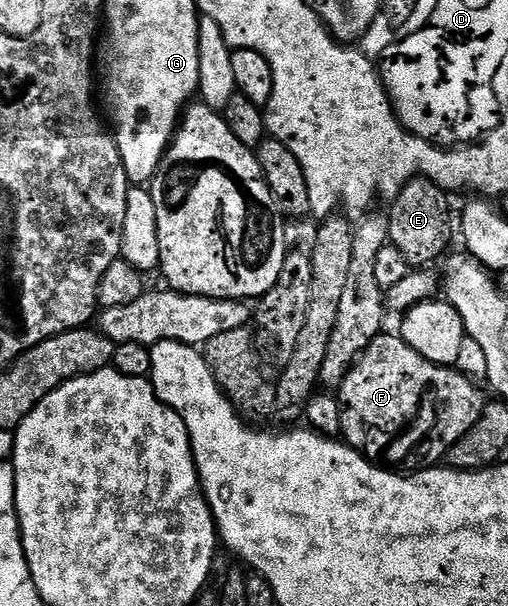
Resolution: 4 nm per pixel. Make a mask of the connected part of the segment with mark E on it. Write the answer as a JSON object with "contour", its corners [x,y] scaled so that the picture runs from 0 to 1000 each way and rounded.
{"contour":[[[819,292],[781,318],[768,338],[776,340],[762,347],[768,401],[799,424],[807,441],[844,442],[850,432],[866,434],[878,424],[892,386],[896,393],[896,366],[884,361],[884,327],[886,322],[848,297]]]}

